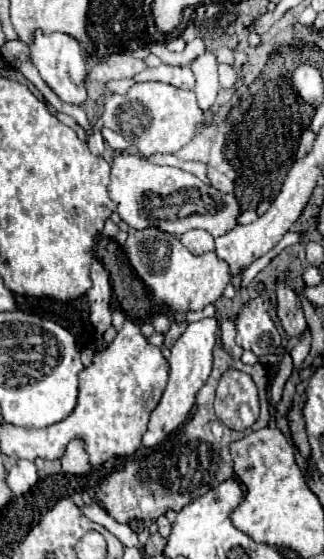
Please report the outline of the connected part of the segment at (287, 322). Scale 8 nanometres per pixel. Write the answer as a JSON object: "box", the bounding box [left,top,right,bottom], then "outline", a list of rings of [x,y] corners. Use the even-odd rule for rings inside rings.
{"box":[278,278,306,336],"outline":[[[282,278],[278,284],[278,314],[288,336],[300,336],[306,330],[304,312],[298,294]]]}

